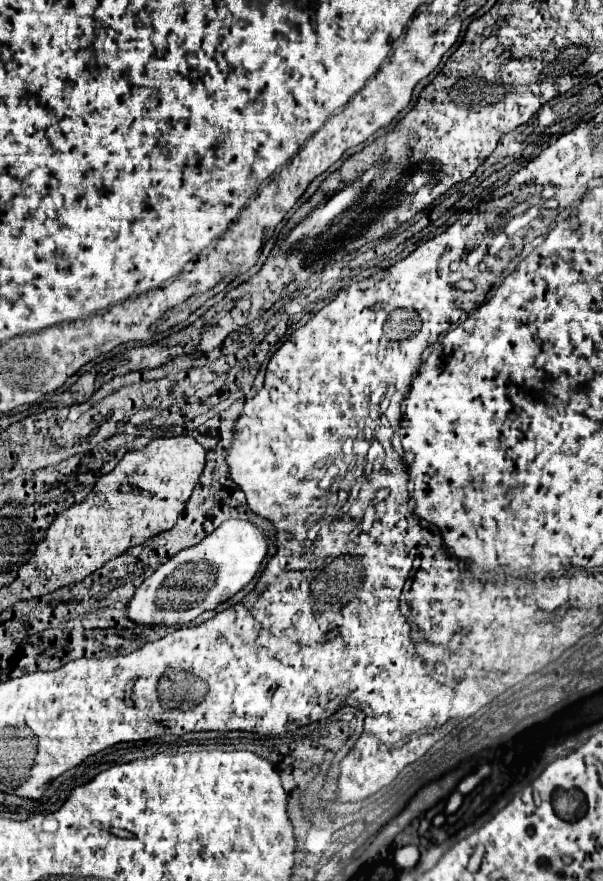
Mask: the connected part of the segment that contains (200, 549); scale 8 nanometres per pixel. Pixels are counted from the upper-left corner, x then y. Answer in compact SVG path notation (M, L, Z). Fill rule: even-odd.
M228 520L202 542L178 552L148 576L128 602L128 618L148 626L190 624L202 612L214 610L242 590L258 572L266 552L268 544L260 528L248 520Z

